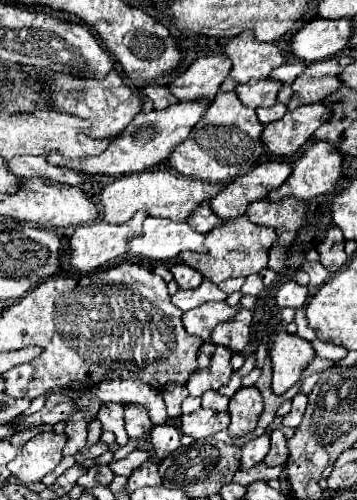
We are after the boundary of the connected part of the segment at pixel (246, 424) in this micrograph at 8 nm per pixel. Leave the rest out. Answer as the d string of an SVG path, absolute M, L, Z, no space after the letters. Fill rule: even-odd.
M257 386L239 388L229 400L229 414L231 414L231 424L227 428L229 434L237 438L251 432L257 426L261 410L263 410L263 398Z

